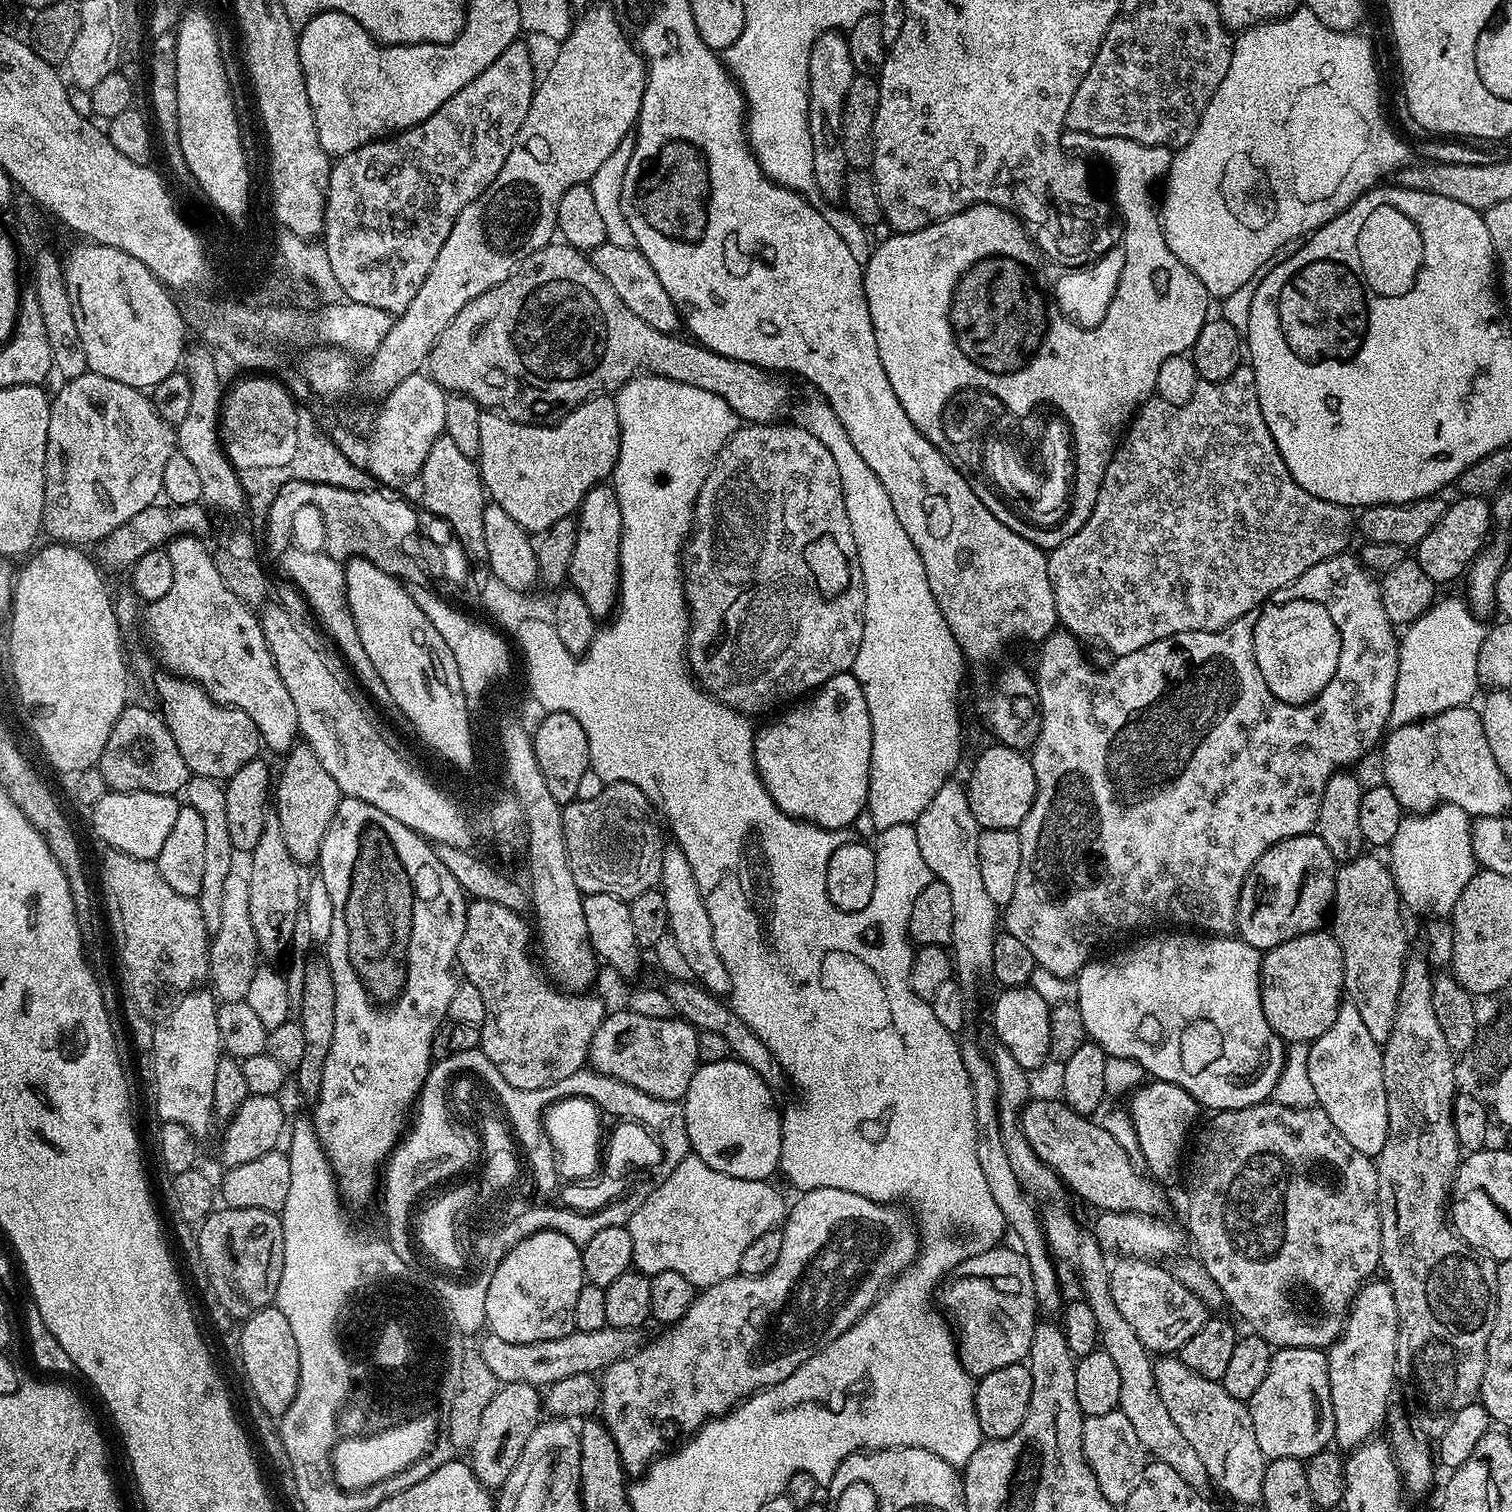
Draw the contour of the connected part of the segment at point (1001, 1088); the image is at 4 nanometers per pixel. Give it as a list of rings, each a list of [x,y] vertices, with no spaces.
[[[993,1043],[990,1059],[994,1066],[994,1074],[998,1078],[998,1106],[996,1113],[1000,1119],[1000,1137],[1002,1146],[1006,1146],[1006,1158],[1010,1158],[1010,1170],[1019,1178],[1021,1185],[1027,1186],[1035,1199],[1041,1205],[1045,1204],[1048,1209],[1043,1209],[1042,1223],[1044,1225],[1044,1238],[1050,1245],[1052,1254],[1060,1261],[1065,1260],[1074,1271],[1080,1275],[1080,1288],[1082,1299],[1094,1310],[1094,1319],[1098,1322],[1100,1331],[1100,1344],[1103,1351],[1110,1356],[1114,1362],[1115,1369],[1121,1378],[1121,1396],[1119,1411],[1130,1418],[1130,1426],[1134,1426],[1134,1434],[1138,1434],[1138,1442],[1144,1447],[1145,1453],[1149,1457],[1155,1458],[1159,1463],[1166,1466],[1174,1466],[1178,1474],[1190,1487],[1200,1490],[1203,1484],[1209,1483],[1208,1471],[1206,1466],[1202,1466],[1202,1458],[1194,1454],[1194,1446],[1182,1438],[1182,1430],[1174,1426],[1174,1418],[1170,1418],[1170,1410],[1162,1402],[1162,1398],[1156,1393],[1156,1379],[1152,1376],[1153,1357],[1147,1348],[1134,1334],[1134,1329],[1130,1327],[1130,1322],[1122,1318],[1118,1306],[1114,1306],[1114,1298],[1110,1298],[1110,1271],[1109,1261],[1106,1253],[1101,1248],[1095,1235],[1088,1232],[1076,1221],[1074,1213],[1068,1209],[1068,1204],[1064,1201],[1066,1197],[1066,1185],[1053,1168],[1046,1166],[1038,1154],[1026,1140],[1026,1134],[1020,1125],[1020,1115],[1024,1112],[1030,1097],[1033,1095],[1032,1084],[1028,1081],[1030,1076],[1029,1069],[1018,1066],[1014,1062],[1014,1054],[1006,1050],[1002,1043]]]

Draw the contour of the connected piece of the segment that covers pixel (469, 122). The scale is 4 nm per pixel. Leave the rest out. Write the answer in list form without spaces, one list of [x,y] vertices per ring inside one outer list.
[[[523,42],[511,44],[501,56],[494,58],[490,66],[474,82],[462,86],[450,102],[438,106],[430,118],[426,118],[421,124],[415,124],[413,128],[405,128],[403,132],[393,135],[391,138],[381,138],[372,141],[371,144],[363,144],[361,148],[356,148],[352,152],[339,157],[333,163],[332,173],[328,179],[327,193],[328,201],[324,207],[324,230],[322,233],[322,256],[330,262],[334,269],[334,278],[338,278],[338,286],[343,290],[345,297],[351,302],[362,302],[362,306],[378,306],[378,310],[386,310],[393,314],[399,314],[406,310],[410,302],[418,294],[418,286],[426,282],[426,274],[430,274],[430,266],[434,266],[434,258],[438,258],[438,250],[442,250],[442,242],[450,238],[450,230],[458,218],[458,214],[465,206],[483,194],[498,178],[498,170],[506,162],[510,150],[514,146],[514,138],[518,130],[522,130],[522,122],[526,122],[526,114],[532,105],[532,94],[536,90],[538,83],[538,72],[532,69],[532,52]]]

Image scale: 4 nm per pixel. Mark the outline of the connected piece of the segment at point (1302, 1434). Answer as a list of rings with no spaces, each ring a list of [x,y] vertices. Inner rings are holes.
[[[1318,1348],[1275,1349],[1266,1379],[1262,1381],[1262,1386],[1258,1386],[1258,1390],[1254,1390],[1247,1406],[1254,1422],[1254,1438],[1258,1438],[1258,1446],[1268,1460],[1294,1458],[1307,1461],[1308,1457],[1325,1451],[1333,1443],[1335,1434],[1327,1355]]]

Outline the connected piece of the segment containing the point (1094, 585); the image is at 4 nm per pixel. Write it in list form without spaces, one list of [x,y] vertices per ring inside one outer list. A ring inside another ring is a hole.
[[[1250,366],[1236,368],[1230,378],[1216,384],[1197,383],[1190,402],[1182,406],[1174,406],[1159,398],[1145,400],[1132,417],[1122,443],[1112,456],[1110,466],[1106,466],[1094,510],[1085,515],[1082,522],[1084,525],[1073,536],[1065,535],[1058,547],[1047,553],[1048,577],[1054,590],[1056,619],[1073,636],[1089,636],[1090,639],[1105,644],[1112,651],[1113,657],[1134,654],[1134,650],[1142,650],[1142,646],[1174,634],[1217,632],[1219,628],[1225,628],[1227,624],[1242,618],[1242,614],[1261,607],[1265,600],[1269,600],[1287,584],[1294,583],[1302,574],[1306,574],[1306,570],[1310,570],[1310,566],[1318,566],[1318,562],[1341,555],[1347,549],[1344,547],[1352,532],[1354,536],[1354,516],[1349,509],[1322,498],[1314,498],[1314,494],[1302,490],[1302,486],[1294,482],[1290,470],[1286,470],[1286,462],[1282,462],[1282,454],[1278,454],[1270,426],[1266,426],[1266,418],[1262,418],[1254,370]]]

